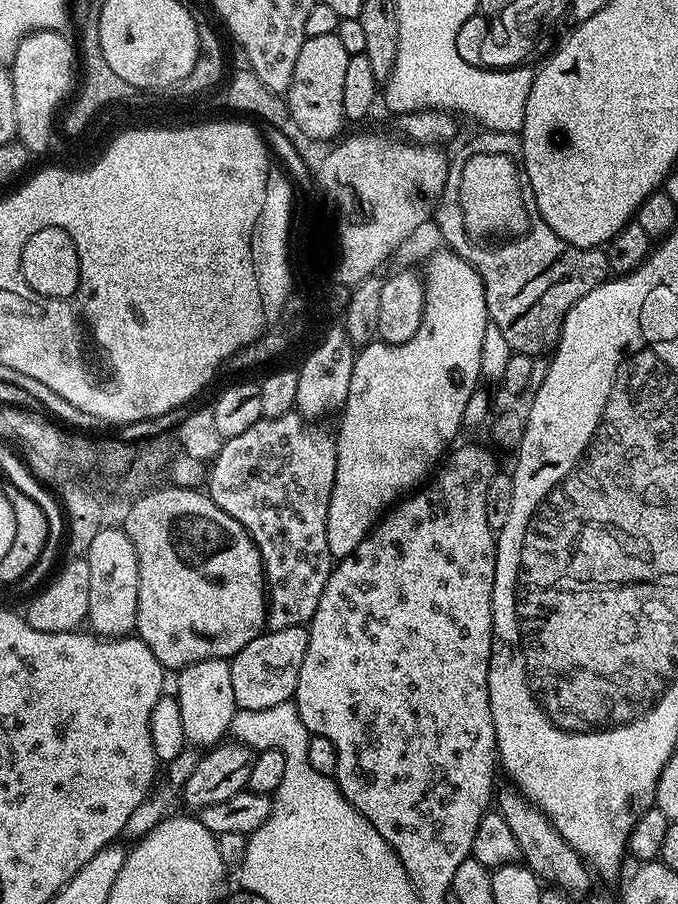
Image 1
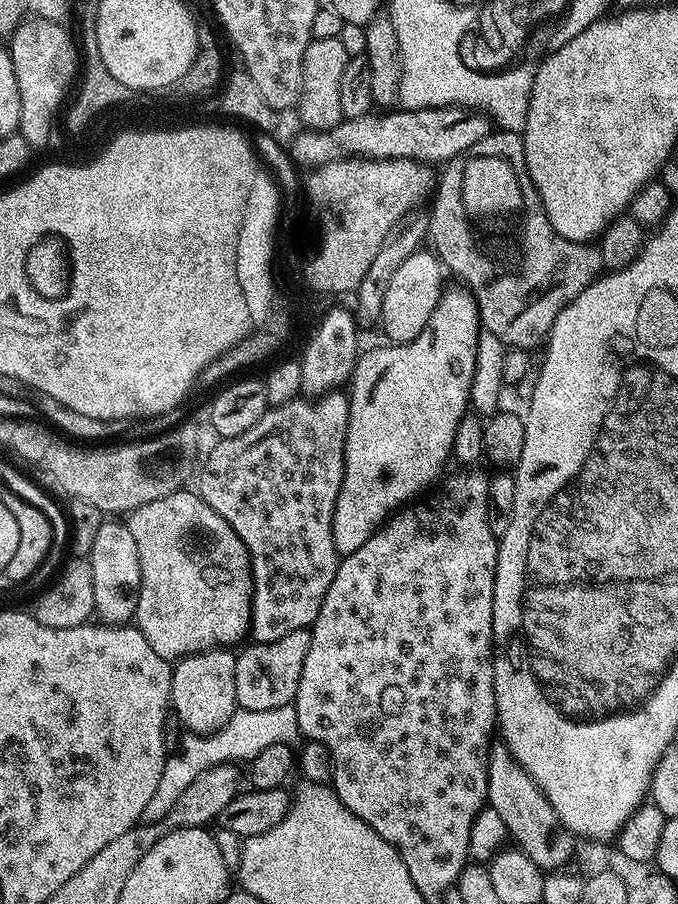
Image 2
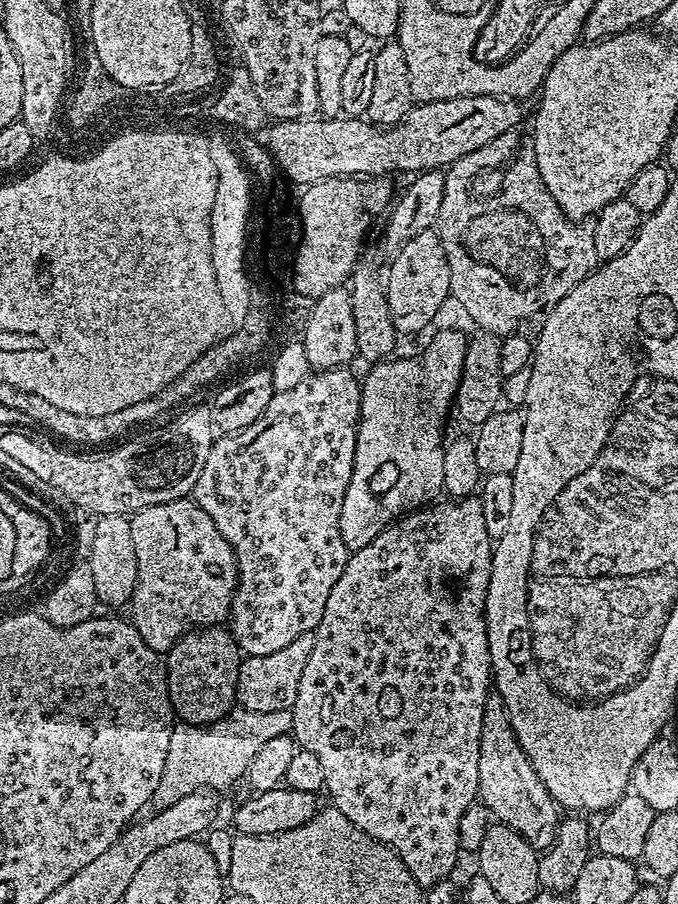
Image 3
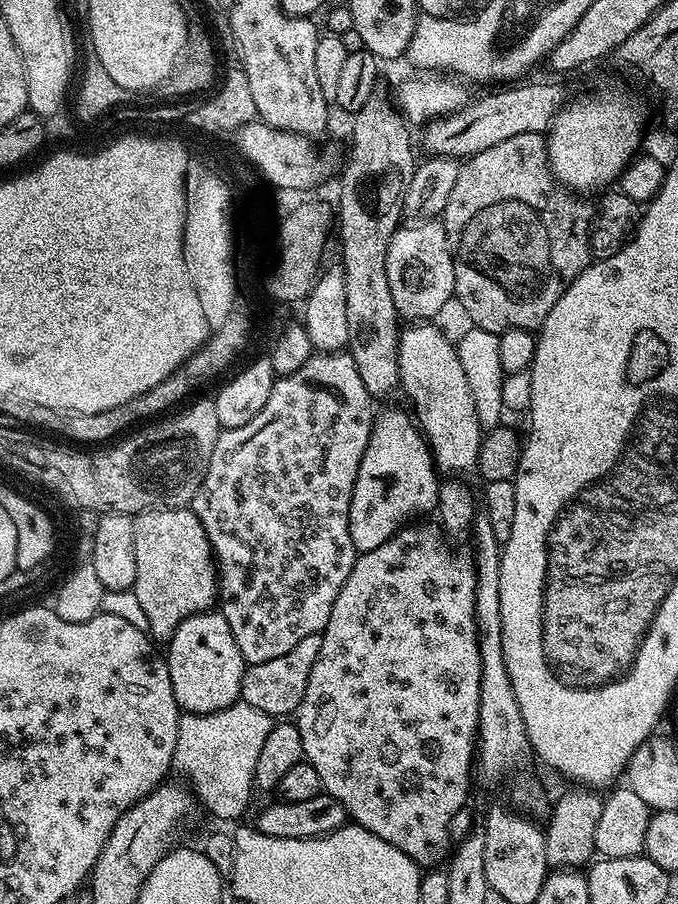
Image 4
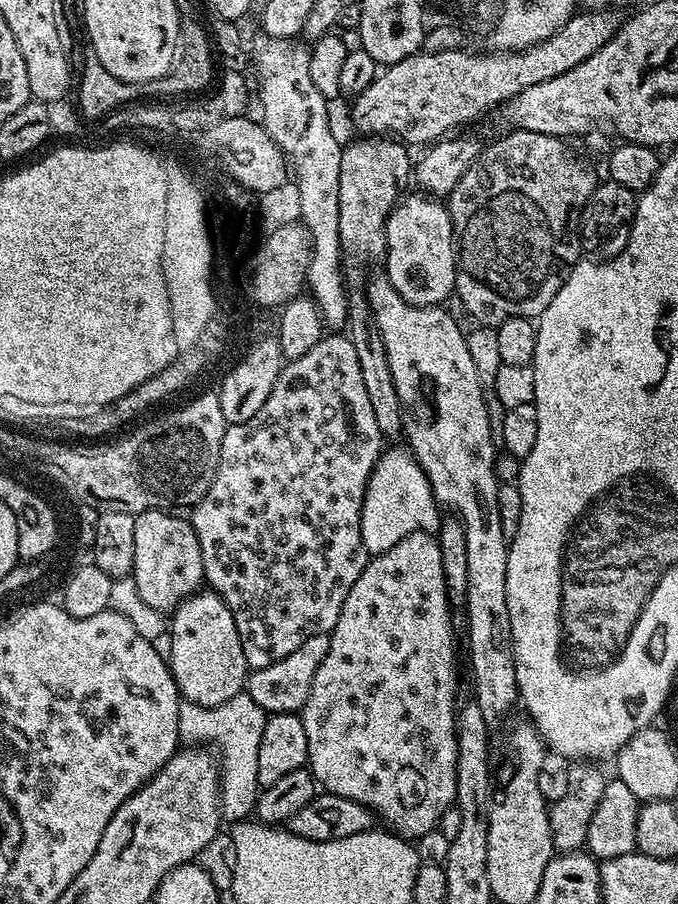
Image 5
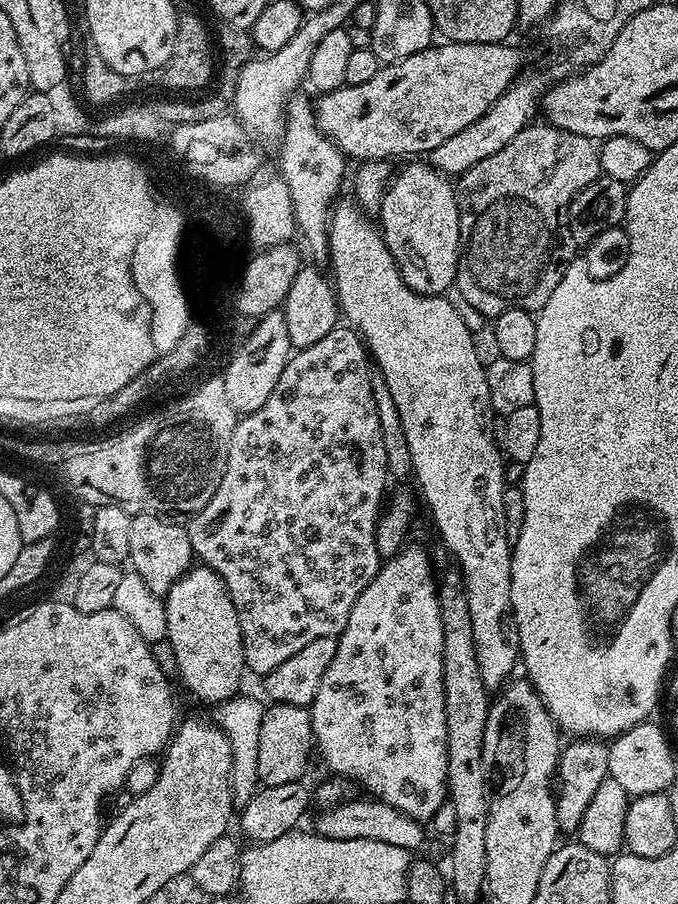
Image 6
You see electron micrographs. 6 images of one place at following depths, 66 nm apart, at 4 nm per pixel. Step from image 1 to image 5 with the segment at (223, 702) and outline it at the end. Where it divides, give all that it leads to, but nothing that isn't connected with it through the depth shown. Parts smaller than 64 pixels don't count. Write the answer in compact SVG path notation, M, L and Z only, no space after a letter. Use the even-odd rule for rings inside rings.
M201 590L189 600L182 601L176 611L171 613L172 645L166 648L166 659L172 669L172 677L183 699L194 702L198 706L222 706L222 702L230 702L238 693L245 691L248 673L246 654L242 654L242 642L238 638L238 626L234 626L234 614L226 606L226 602L217 592Z

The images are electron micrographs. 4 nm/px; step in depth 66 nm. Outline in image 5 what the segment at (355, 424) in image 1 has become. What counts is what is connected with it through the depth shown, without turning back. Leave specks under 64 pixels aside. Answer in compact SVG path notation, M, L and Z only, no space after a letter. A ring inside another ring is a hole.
M392 446L381 451L380 460L368 479L362 502L362 540L372 556L398 546L406 534L431 532L436 534L442 521L442 508L437 504L430 482L416 457L407 447Z

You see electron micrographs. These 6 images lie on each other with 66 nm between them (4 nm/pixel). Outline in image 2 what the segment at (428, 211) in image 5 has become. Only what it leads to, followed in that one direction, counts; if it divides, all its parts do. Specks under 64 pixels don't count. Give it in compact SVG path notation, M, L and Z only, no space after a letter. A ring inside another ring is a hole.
M417 250L406 258L394 270L394 278L390 278L390 286L386 286L386 294L382 298L382 310L380 311L379 327L384 327L387 338L393 344L408 344L430 322L430 314L434 314L434 306L438 306L440 297L445 291L445 269L436 252L432 250Z

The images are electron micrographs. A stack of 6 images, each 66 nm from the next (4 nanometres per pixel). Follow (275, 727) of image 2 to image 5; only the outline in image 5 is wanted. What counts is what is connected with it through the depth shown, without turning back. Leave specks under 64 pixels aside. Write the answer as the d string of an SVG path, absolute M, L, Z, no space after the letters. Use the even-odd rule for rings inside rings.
M247 691L238 693L234 698L230 698L230 702L222 702L222 706L198 706L194 702L190 702L186 699L181 699L180 705L178 706L178 730L180 731L181 741L188 746L213 746L216 744L215 751L218 753L218 763L220 765L220 814L221 817L228 818L233 816L234 819L240 820L243 816L251 817L253 815L256 806L256 797L258 795L258 785L256 783L256 763L258 762L258 745L262 742L262 730L266 726L268 716L262 710L262 706L258 706L258 702L254 702L254 698L250 698Z

